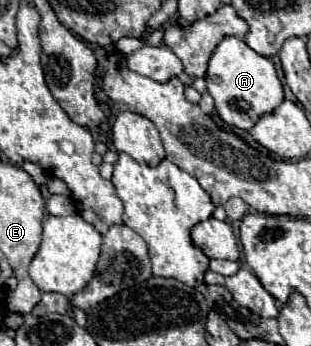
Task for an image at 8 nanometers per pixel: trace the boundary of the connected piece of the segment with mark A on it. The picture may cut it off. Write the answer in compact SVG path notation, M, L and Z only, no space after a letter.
M227 36L215 48L207 68L207 92L213 96L219 118L235 128L249 130L263 116L283 102L283 86L269 58L253 52L241 38Z

